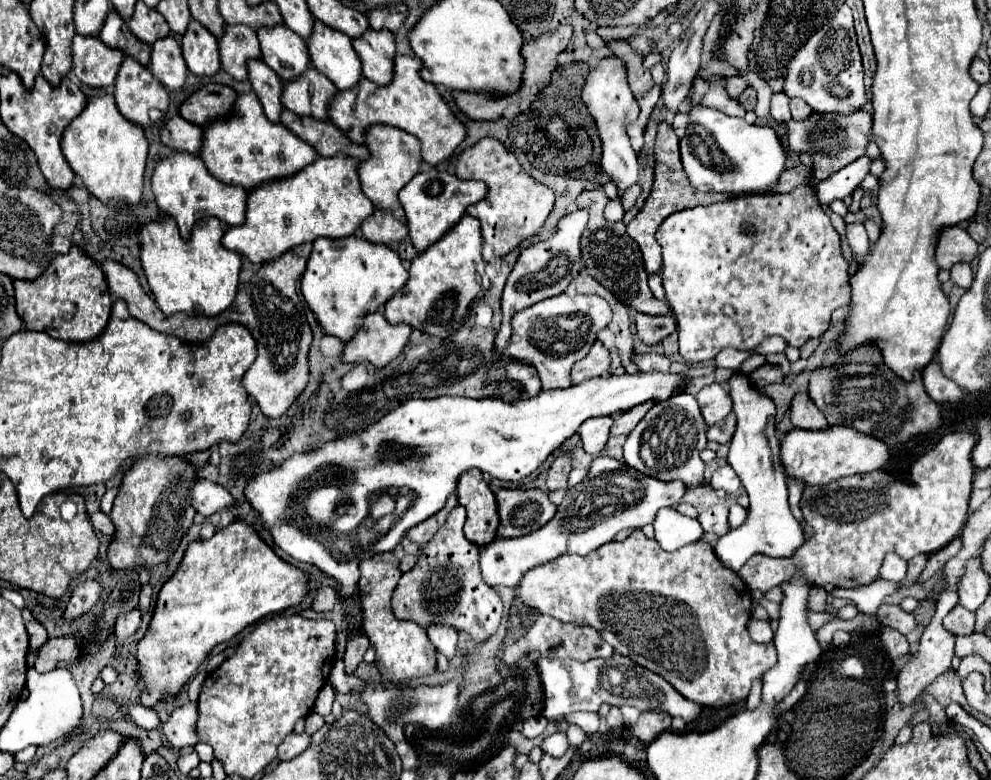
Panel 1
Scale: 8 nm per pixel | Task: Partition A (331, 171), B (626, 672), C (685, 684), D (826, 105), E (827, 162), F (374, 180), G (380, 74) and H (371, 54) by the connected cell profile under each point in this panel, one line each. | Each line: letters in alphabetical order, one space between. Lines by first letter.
A
B
C
D
E
F
G H

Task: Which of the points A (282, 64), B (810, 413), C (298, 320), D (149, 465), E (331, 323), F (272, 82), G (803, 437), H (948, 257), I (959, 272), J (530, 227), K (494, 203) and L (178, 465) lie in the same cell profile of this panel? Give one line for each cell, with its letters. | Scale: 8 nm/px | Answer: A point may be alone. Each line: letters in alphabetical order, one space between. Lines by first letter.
A
B
C
D L
E
F
G
H
I
J K

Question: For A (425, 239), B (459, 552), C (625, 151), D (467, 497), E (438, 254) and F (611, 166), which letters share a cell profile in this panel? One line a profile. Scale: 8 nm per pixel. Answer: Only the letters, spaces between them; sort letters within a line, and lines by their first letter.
A
B
C F
D
E

